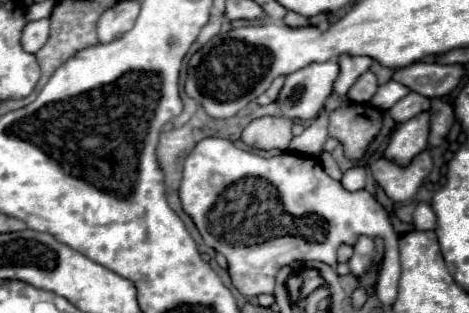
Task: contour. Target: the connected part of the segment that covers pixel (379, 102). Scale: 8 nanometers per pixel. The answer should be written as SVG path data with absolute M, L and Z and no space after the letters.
M388 81L384 85L378 87L378 91L374 93L374 97L368 101L368 105L376 107L376 109L390 109L396 101L400 101L404 95L408 95L410 89L404 87L402 83L396 83L396 81Z

